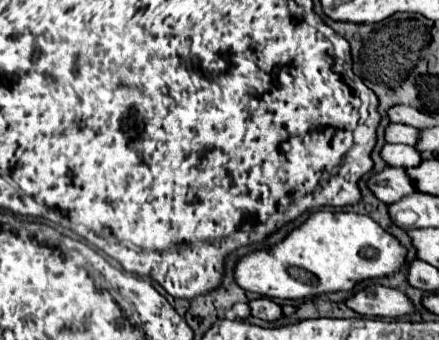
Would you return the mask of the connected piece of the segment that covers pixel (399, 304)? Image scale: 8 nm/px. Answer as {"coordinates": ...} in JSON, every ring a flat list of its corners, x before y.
{"coordinates":[[371,284,365,290,359,290,347,300,347,306,363,316,379,318,401,318,415,312,415,306,405,292,381,284]]}

